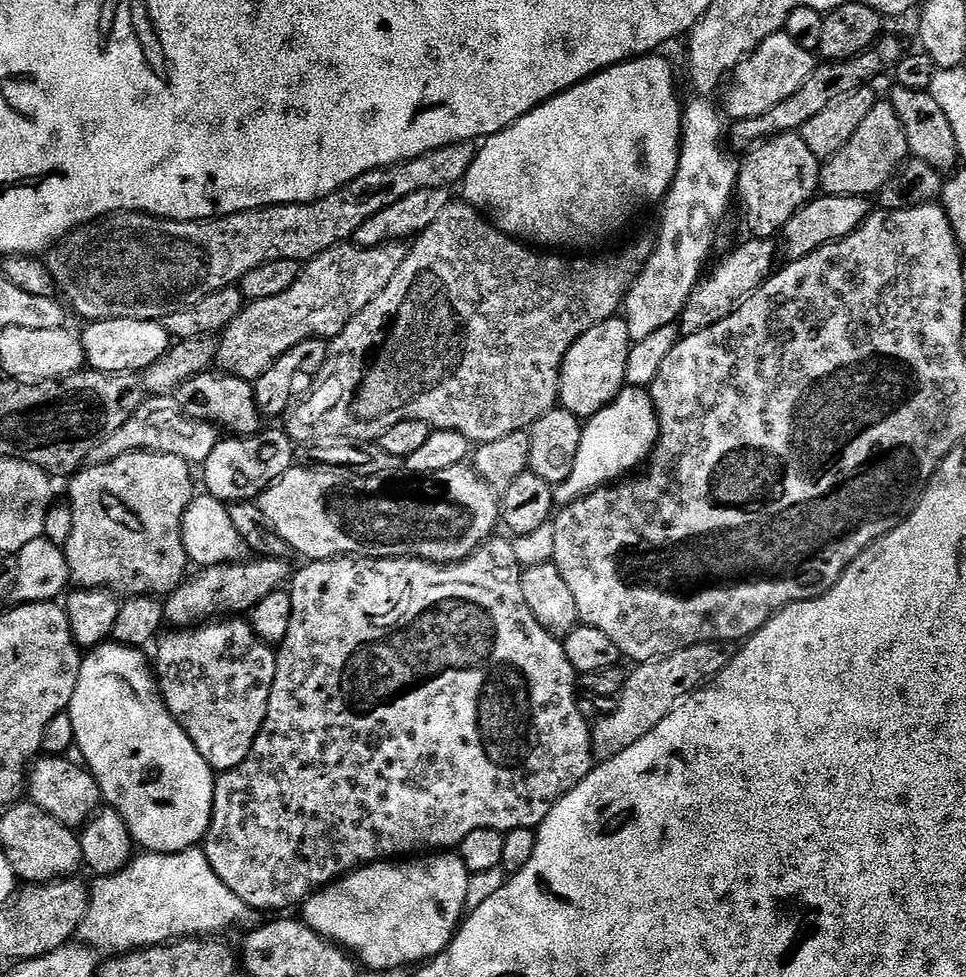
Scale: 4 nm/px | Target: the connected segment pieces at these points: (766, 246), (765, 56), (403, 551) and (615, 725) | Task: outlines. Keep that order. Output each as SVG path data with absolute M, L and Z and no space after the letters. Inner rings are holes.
M751 238L745 240L745 244L738 245L729 256L722 257L717 262L716 269L713 272L711 269L697 284L690 298L686 298L686 306L678 321L681 337L698 334L698 330L710 330L710 326L722 322L722 318L730 318L730 314L734 314L734 310L738 310L742 302L750 302L750 298L754 298L756 291L772 275L777 267L777 241Z
M783 31L774 33L762 46L758 46L750 56L736 68L730 77L727 89L728 101L723 101L722 108L733 121L758 118L780 102L786 102L810 78L818 63L813 53L802 50L794 38L785 36ZM732 84L732 89L731 88ZM732 115L732 116L731 116Z
M467 463L450 466L450 470L438 470L429 476L412 474L407 477L409 480L404 480L401 484L400 476L396 472L369 471L367 474L357 474L355 471L343 468L303 467L293 466L286 474L282 474L282 478L275 480L258 498L258 507L264 516L264 523L289 544L297 557L299 555L305 556L303 559L308 562L313 560L334 560L338 556L351 556L353 558L375 558L378 560L407 558L409 560L429 560L431 564L459 564L460 561L483 548L485 542L493 539L495 532L492 531L495 530L496 524L498 528L502 520L497 489L491 488L476 473L475 467L469 466Z
M699 644L678 650L661 660L645 660L635 665L636 669L628 672L628 680L624 683L616 709L609 716L591 725L592 754L597 761L603 762L622 754L622 750L634 746L638 738L646 738L658 722L666 714L674 710L674 706L682 698L696 691L705 682L714 679L728 665L730 652L727 647L718 644Z

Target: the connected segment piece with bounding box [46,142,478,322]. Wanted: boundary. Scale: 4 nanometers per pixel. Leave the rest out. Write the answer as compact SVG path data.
M475 143L451 144L430 150L413 160L392 164L389 168L375 168L334 190L313 204L276 204L272 208L255 208L214 220L164 220L161 216L147 216L145 212L113 212L100 220L93 220L74 229L47 253L46 263L56 283L63 303L84 322L93 320L159 320L178 314L210 294L223 288L239 285L250 270L266 266L266 262L298 260L307 262L326 250L347 244L355 237L362 222L382 214L394 202L402 202L417 190L455 189L466 178L478 151Z

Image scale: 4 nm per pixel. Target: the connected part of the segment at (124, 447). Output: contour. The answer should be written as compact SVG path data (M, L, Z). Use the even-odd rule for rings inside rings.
M153 396L145 399L142 406L138 406L136 413L122 425L122 430L114 430L110 438L102 438L102 442L98 442L94 450L90 450L87 463L114 462L114 458L122 458L122 454L131 452L157 452L177 456L187 464L200 466L206 458L210 458L210 450L214 450L221 439L217 425L190 418L190 414L186 414L186 410L182 410L180 403L172 396Z

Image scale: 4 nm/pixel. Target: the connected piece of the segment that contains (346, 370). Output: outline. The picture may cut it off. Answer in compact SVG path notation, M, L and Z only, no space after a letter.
M453 202L446 206L446 210L442 210L442 214L438 214L438 219L434 221L434 226L430 226L425 232L420 233L411 241L410 249L406 262L402 262L402 266L398 266L398 274L394 274L394 278L390 278L386 290L382 290L382 294L378 294L378 298L374 298L374 302L370 302L370 306L366 306L366 310L362 310L356 317L349 322L346 330L342 330L342 334L338 334L329 343L328 361L323 372L320 373L315 381L314 387L307 393L306 398L301 399L299 403L291 409L290 415L287 417L286 431L288 437L292 439L293 445L302 446L301 449L321 448L322 446L368 446L368 443L378 442L382 438L382 434L386 434L386 430L390 430L390 426L398 426L398 422L426 422L433 430L450 430L462 434L473 445L479 446L486 442L494 442L498 438L506 438L506 434L514 434L522 432L532 427L532 423L538 418L542 418L542 414L546 414L551 408L557 407L560 398L560 371L562 370L562 362L566 358L566 354L570 350L570 346L574 346L574 342L578 342L578 338L582 334L586 334L586 330L590 330L598 322L603 320L611 320L621 311L623 302L628 296L628 291L632 289L632 283L636 281L636 277L640 275L644 268L644 263L652 256L653 241L640 240L633 248L628 248L625 252L620 252L617 256L608 256L605 260L576 260L571 264L566 257L560 256L564 254L545 254L543 251L537 250L535 247L529 246L519 240L514 240L504 232L499 232L496 225L489 222L477 209L473 208L467 202Z

